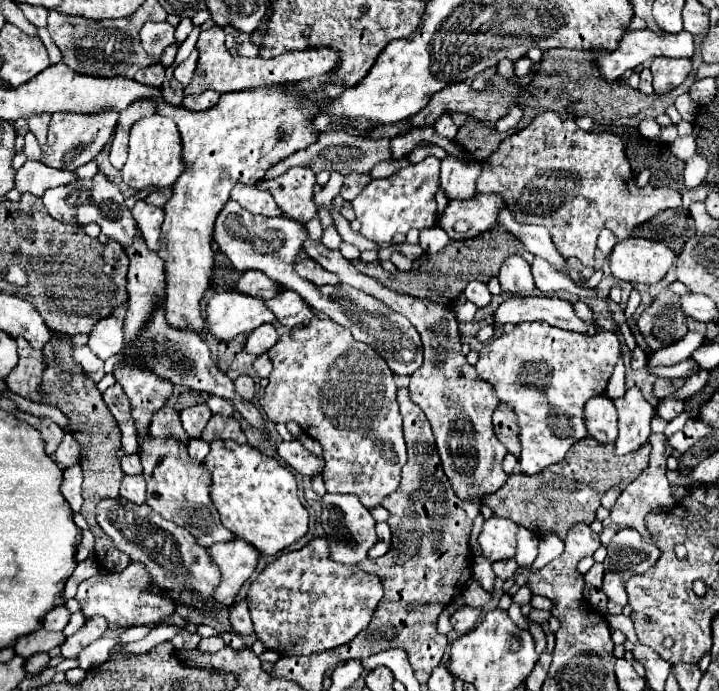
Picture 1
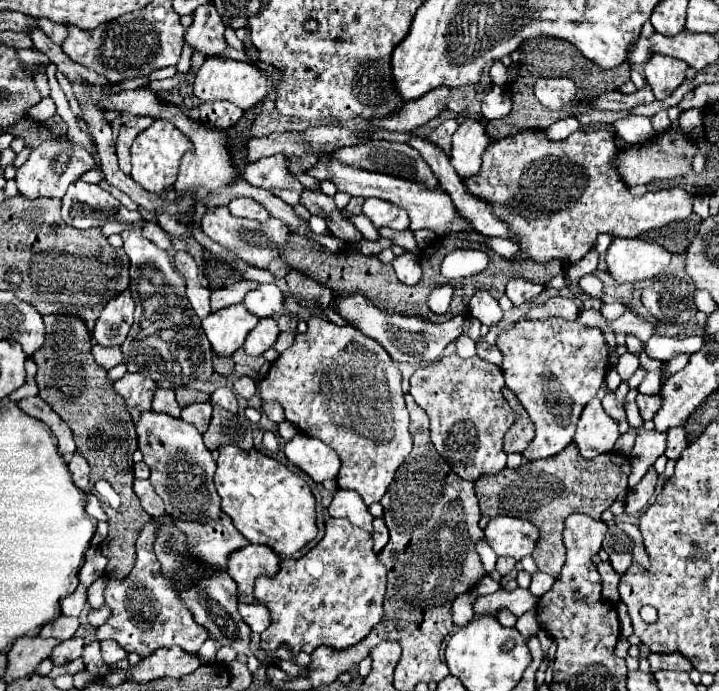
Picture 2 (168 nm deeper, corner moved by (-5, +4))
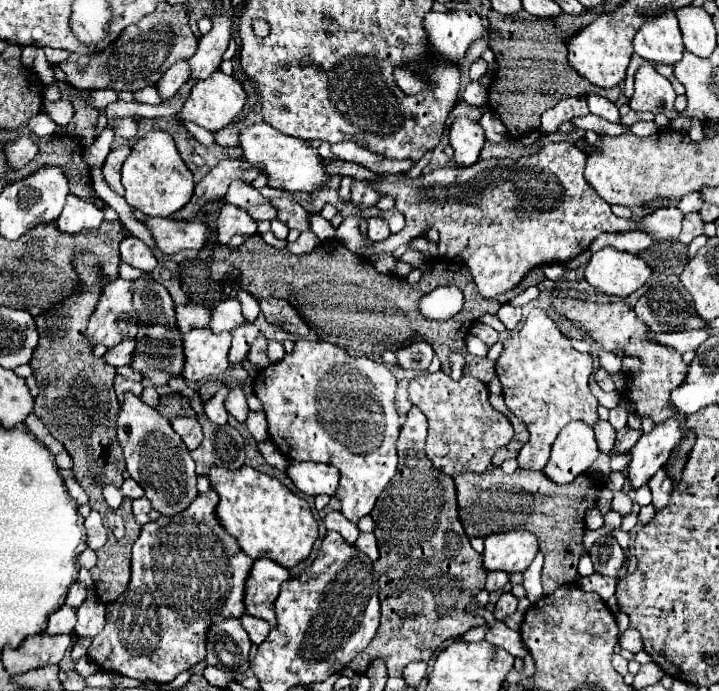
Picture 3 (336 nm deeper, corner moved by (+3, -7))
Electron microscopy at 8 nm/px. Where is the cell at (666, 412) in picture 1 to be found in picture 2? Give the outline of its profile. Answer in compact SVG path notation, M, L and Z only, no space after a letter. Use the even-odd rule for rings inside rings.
M684 427L682 429L670 429L668 433L668 447L664 451L664 455L668 459L678 461L680 453L686 449L686 435L684 435Z

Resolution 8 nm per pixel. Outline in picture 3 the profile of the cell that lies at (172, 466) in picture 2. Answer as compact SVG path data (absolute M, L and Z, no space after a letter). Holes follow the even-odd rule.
M126 394L124 406L118 412L118 442L124 450L126 470L144 488L146 498L162 516L174 516L184 512L198 496L196 490L196 466L190 450L182 438L174 432L170 422L162 418L154 408L144 404L138 396Z

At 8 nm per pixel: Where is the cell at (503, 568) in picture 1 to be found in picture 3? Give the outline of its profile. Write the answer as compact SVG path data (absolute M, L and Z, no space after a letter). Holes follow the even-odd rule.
M494 570L494 572L488 572L488 580L486 580L486 590L488 592L494 592L494 590L500 590L504 588L504 584L508 582L508 574L502 572L502 570Z

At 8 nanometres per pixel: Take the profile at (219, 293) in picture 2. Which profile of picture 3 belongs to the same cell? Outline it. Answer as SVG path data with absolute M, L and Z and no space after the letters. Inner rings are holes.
M176 304L176 322L180 332L190 332L192 328L206 328L210 324L210 306L202 304Z

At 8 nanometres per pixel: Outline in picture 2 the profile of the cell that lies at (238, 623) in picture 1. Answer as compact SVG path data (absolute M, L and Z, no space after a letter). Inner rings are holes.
M240 603L240 615L250 625L254 633L262 633L270 625L270 611L264 605L244 605Z

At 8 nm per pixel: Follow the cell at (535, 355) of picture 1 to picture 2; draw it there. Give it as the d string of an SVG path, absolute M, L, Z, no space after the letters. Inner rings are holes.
M522 317L510 331L504 331L496 343L504 355L502 373L506 385L536 425L536 435L522 453L524 459L536 461L560 453L572 443L582 409L596 397L604 381L608 349L604 345L602 331L562 317Z

